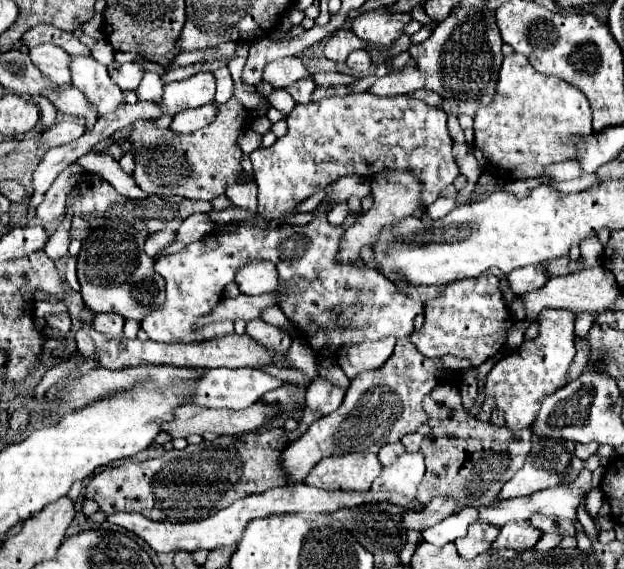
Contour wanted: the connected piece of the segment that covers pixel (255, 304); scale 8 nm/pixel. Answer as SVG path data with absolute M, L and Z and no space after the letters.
M265 293L259 297L239 295L235 299L221 299L219 307L215 307L215 315L207 319L243 319L251 321L261 315L261 309L275 303L275 293Z

